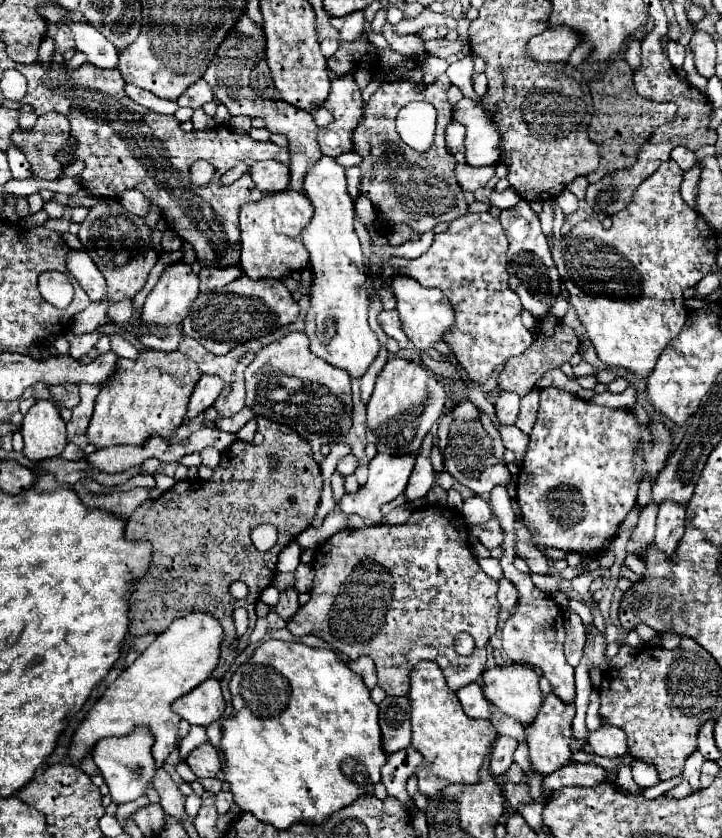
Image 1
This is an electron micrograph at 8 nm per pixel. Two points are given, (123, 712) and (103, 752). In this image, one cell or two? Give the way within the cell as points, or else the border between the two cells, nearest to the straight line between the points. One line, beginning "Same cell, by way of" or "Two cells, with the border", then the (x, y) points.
Two cells, with the border (91, 756), (93, 748), (99, 740), (111, 736), (126, 736), (135, 728), (145, 727), (154, 734), (152, 755), (156, 762), (156, 770)

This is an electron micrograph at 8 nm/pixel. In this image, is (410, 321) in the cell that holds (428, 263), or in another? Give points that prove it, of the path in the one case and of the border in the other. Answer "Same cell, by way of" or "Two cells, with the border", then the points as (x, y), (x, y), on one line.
Two cells, with the border (389, 287), (392, 275), (395, 275), (398, 271), (406, 272), (406, 275), (417, 280), (421, 286), (441, 290), (452, 304), (454, 316)

